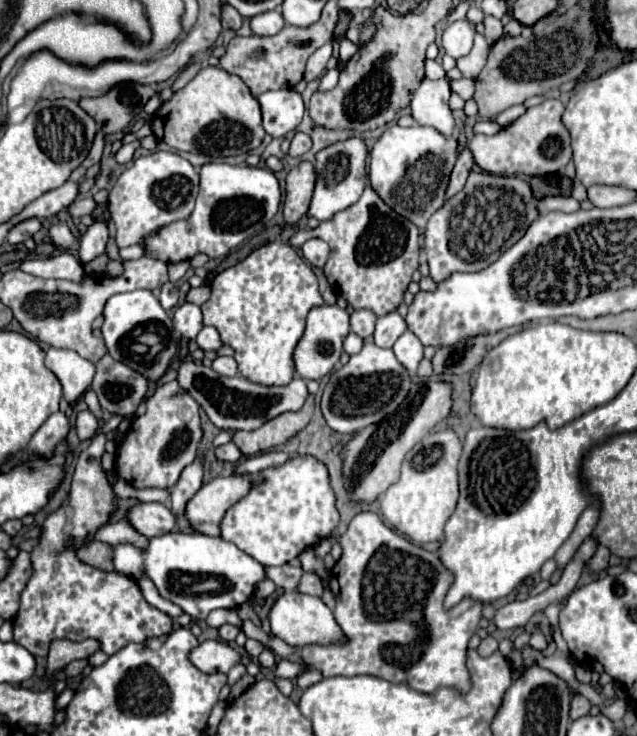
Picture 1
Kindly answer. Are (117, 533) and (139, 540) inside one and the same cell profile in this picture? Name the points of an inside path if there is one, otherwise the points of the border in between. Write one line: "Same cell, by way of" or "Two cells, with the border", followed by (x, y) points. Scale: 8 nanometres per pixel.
Same cell, by way of (128, 533)

